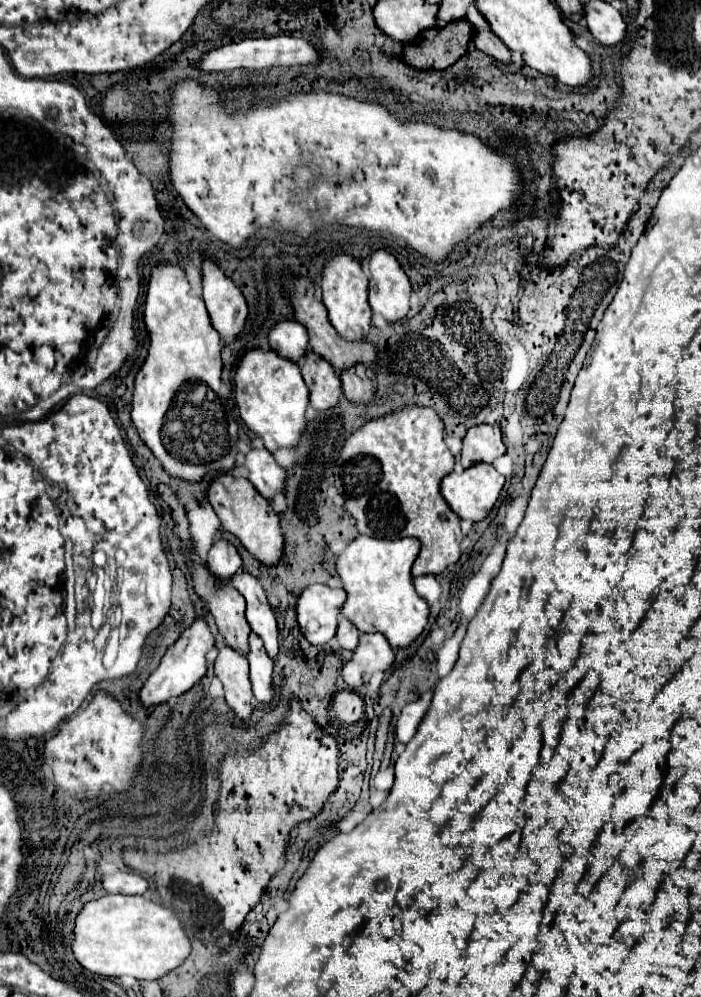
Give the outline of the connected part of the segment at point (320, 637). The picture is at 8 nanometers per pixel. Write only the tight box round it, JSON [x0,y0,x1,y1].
[297,585,345,645]

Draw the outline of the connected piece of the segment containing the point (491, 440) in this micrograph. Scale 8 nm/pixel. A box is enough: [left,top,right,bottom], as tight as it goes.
[461,425,505,469]

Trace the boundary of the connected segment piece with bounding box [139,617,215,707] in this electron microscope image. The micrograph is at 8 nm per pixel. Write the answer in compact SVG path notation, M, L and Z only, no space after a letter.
M197 617L183 633L181 637L167 649L167 653L161 659L161 665L151 673L151 677L145 681L139 697L145 707L159 705L171 697L179 697L185 691L189 691L207 671L207 661L205 655L215 647L215 635L211 627L207 625L205 617Z

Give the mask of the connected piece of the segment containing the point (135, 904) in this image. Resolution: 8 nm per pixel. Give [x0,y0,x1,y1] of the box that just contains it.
[73,871,191,981]

